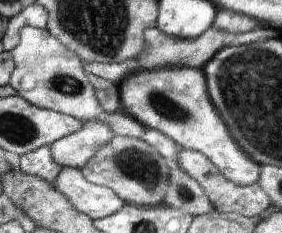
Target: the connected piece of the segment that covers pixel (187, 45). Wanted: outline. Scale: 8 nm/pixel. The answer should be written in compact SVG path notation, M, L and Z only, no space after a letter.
M212 24L202 36L198 36L196 40L188 40L188 38L180 38L180 36L170 36L160 32L158 28L146 28L144 30L144 44L146 50L138 56L137 61L143 70L156 70L160 68L178 67L203 69L206 63L227 44L227 40L234 32L228 30L218 30L216 24Z

